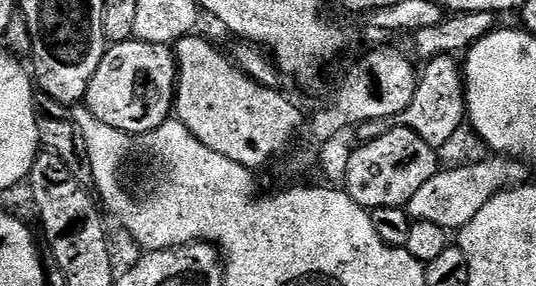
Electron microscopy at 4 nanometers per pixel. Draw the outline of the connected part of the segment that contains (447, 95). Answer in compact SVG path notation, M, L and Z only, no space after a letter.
M437 56L424 63L420 71L411 106L399 117L402 127L419 134L432 148L444 149L466 123L468 108L465 100L464 73L454 56Z

